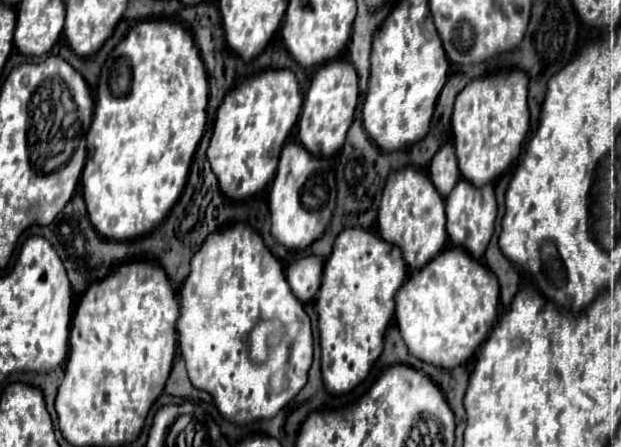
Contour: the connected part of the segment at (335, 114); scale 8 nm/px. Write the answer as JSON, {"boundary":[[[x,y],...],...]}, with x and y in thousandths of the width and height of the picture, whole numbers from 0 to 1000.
{"boundary":[[[538,134],[531,143],[515,148],[506,161],[502,188],[493,206],[486,255],[480,268],[480,313],[483,322],[506,349],[538,349],[557,313],[557,295],[570,268],[570,251],[576,237],[576,170],[570,148],[554,134]]]}

